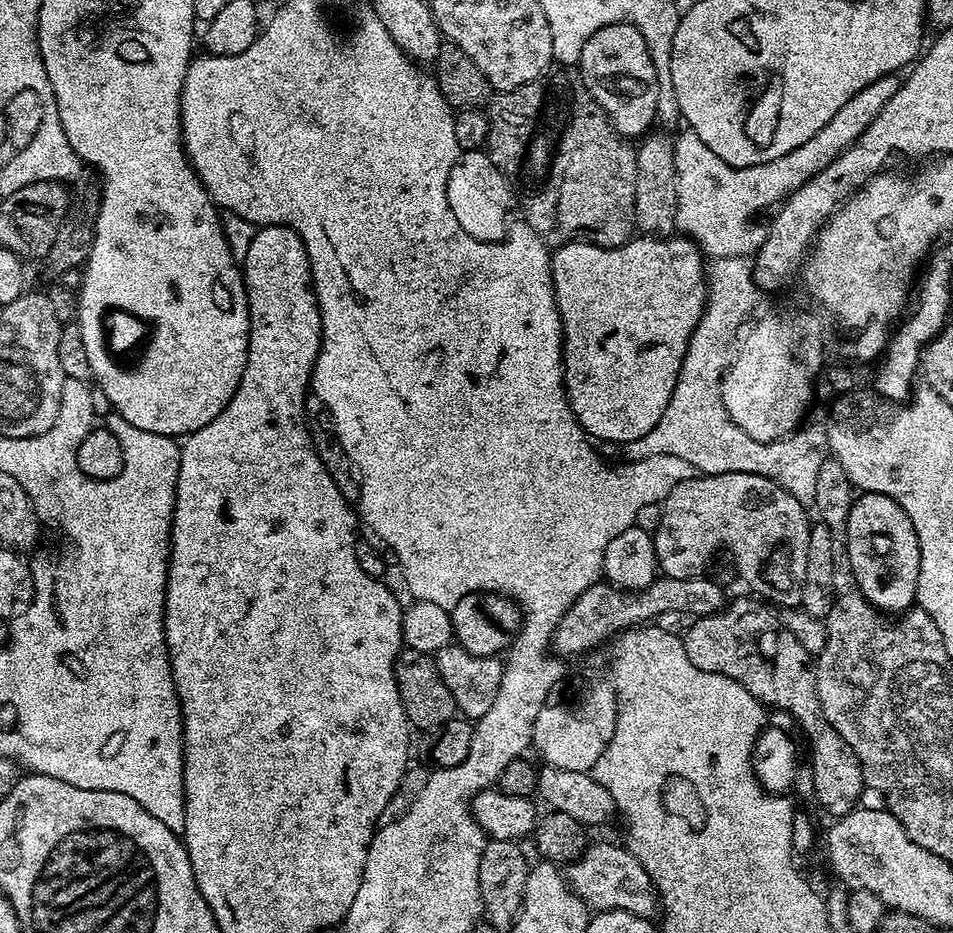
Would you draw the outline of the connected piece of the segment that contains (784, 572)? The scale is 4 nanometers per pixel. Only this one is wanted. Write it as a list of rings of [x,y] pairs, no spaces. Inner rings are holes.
[[[745,472],[714,474],[713,476],[697,474],[690,477],[689,480],[678,482],[674,486],[674,490],[670,490],[670,494],[660,504],[660,509],[662,510],[662,522],[658,526],[656,533],[654,533],[654,539],[656,542],[656,566],[663,575],[670,578],[704,576],[707,573],[708,563],[712,560],[712,555],[725,548],[732,555],[732,564],[736,567],[737,574],[757,592],[753,592],[757,597],[763,598],[765,601],[771,602],[780,608],[794,608],[799,605],[802,598],[802,586],[806,582],[806,546],[808,545],[808,530],[810,527],[810,519],[808,520],[809,509],[800,504],[798,498],[794,498],[786,490],[782,490],[782,486],[778,486],[773,480],[765,476],[746,474]]]

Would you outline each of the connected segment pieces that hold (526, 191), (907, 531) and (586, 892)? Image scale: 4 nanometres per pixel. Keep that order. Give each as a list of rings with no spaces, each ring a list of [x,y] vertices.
[[[575,75],[556,76],[553,80],[531,80],[528,84],[518,86],[509,92],[501,92],[487,105],[488,113],[488,143],[486,151],[488,157],[498,166],[500,173],[508,179],[518,193],[518,204],[524,207],[524,216],[528,224],[551,246],[562,244],[596,244],[600,248],[617,248],[627,244],[633,239],[636,227],[636,183],[638,182],[638,170],[636,169],[636,148],[626,142],[610,122],[610,118],[598,106],[594,97],[585,90],[583,83]]]
[[[866,492],[852,501],[848,519],[848,553],[852,576],[860,588],[860,593],[869,604],[881,613],[903,614],[916,604],[916,587],[920,573],[920,547],[914,526],[886,494]]]
[[[589,843],[575,862],[567,865],[566,879],[576,897],[596,912],[622,910],[635,916],[655,917],[658,912],[658,888],[652,875],[627,847],[616,844]]]

